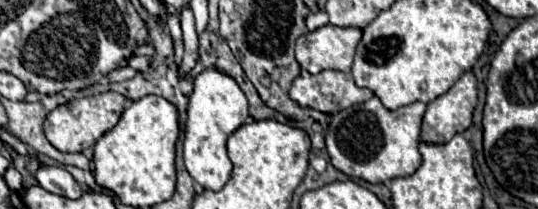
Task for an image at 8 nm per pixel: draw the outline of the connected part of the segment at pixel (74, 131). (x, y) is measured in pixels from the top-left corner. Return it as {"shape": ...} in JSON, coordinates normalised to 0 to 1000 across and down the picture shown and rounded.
{"shape":[[[201,435],[201,445],[182,445],[182,455],[167,455],[167,464],[152,464],[152,474],[138,474],[130,493],[119,493],[112,512],[104,512],[82,589],[82,646],[86,665],[119,732],[145,732],[145,722],[160,722],[167,703],[175,703],[175,684],[197,636],[204,627],[227,531],[230,531],[234,474],[223,445]]]}

